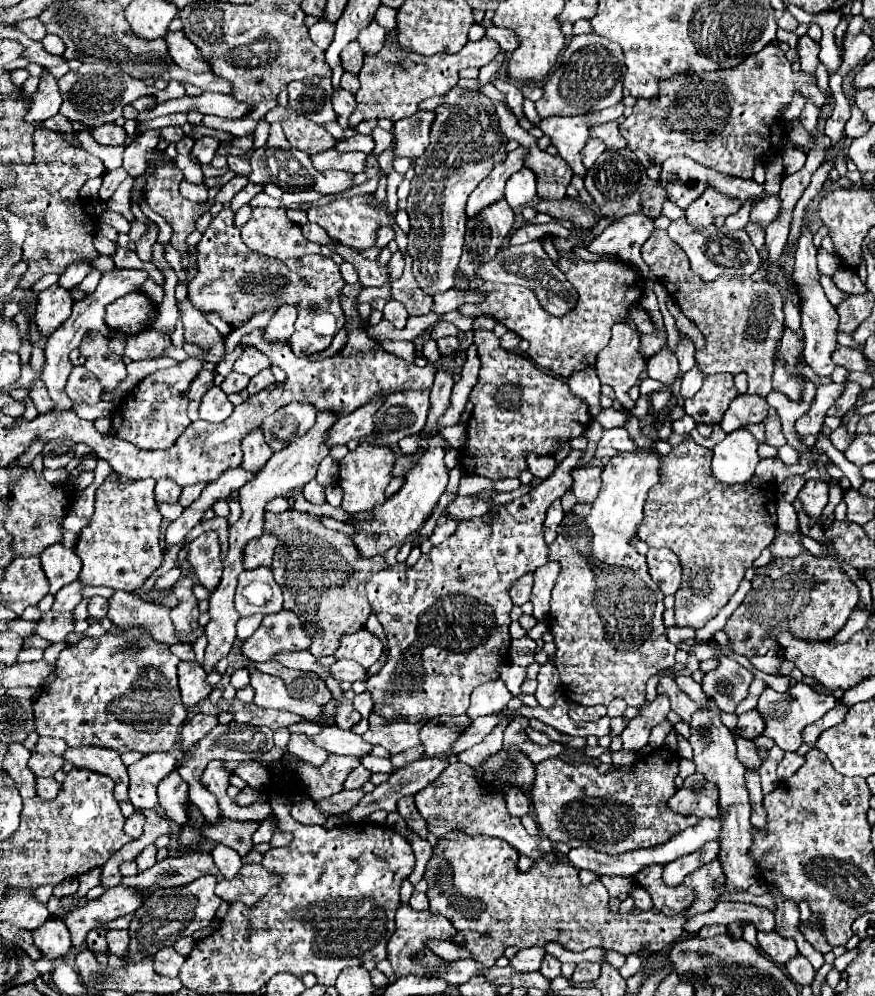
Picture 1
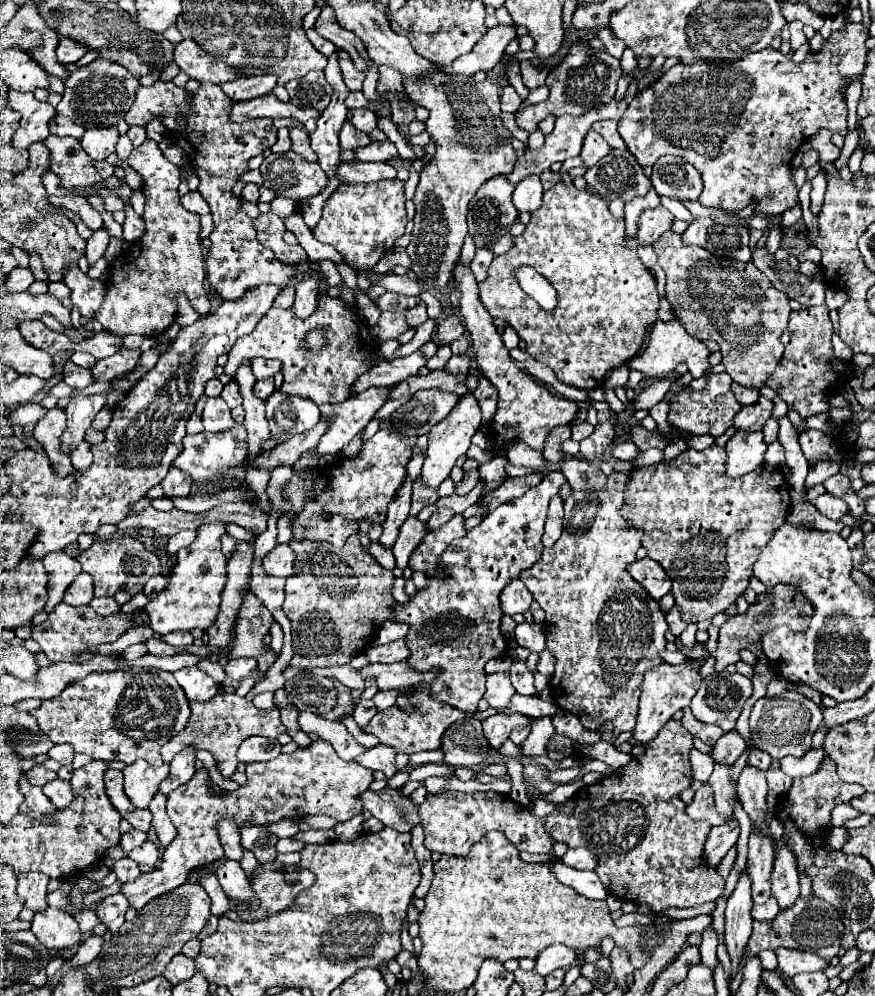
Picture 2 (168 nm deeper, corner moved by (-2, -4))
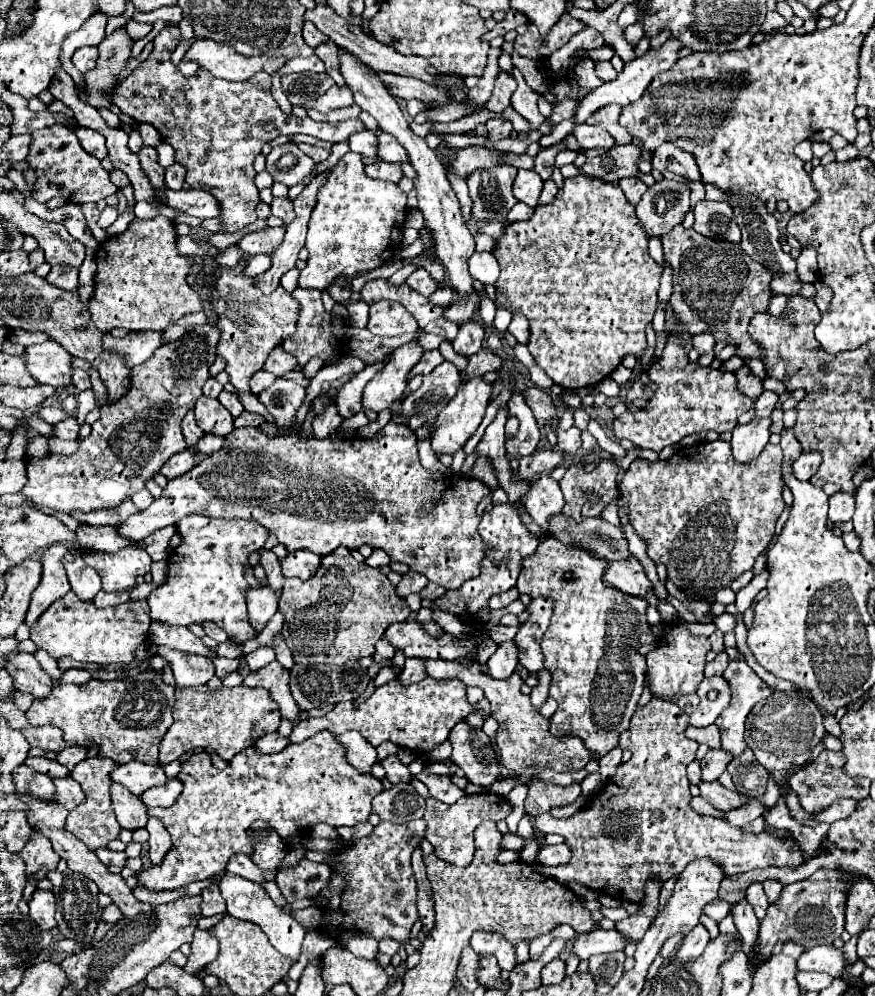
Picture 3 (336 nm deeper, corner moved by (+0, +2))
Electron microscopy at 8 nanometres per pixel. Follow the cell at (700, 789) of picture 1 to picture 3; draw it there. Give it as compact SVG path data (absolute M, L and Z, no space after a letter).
M702 781L700 785L700 797L704 797L708 803L712 803L718 811L730 811L730 809L736 809L742 805L740 801L740 795L736 791L730 791L726 789L720 781Z

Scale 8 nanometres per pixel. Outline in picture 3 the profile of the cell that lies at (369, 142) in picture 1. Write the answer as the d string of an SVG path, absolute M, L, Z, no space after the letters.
M386 133L378 135L378 157L382 161L390 161L390 163L408 161L406 159L406 149L392 135L386 135Z

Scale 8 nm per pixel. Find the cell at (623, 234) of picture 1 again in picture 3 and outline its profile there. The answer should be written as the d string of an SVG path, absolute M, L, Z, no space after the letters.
M662 179L648 187L636 205L636 217L646 235L664 235L674 225L682 223L690 209L690 189L682 181Z

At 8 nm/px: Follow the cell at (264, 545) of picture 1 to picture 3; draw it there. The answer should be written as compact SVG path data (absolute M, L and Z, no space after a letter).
M290 551L284 559L280 559L282 575L284 577L298 577L308 579L316 573L316 567L320 563L320 555L314 555L310 551Z

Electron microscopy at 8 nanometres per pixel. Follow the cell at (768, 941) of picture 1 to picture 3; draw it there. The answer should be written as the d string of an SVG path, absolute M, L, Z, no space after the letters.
M818 945L810 951L804 951L796 961L796 965L800 971L820 971L832 977L840 977L842 971L846 969L842 951L834 949L832 945Z

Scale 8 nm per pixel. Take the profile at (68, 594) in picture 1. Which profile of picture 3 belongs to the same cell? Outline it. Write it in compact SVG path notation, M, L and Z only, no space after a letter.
M76 557L72 563L66 563L64 567L68 571L72 593L82 601L92 601L92 597L102 589L100 575L92 567L84 565L80 557Z

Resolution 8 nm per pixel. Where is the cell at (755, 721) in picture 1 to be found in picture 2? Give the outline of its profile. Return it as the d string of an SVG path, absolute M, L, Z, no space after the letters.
M732 729L732 731L724 733L722 739L712 747L712 759L714 759L714 763L720 761L720 765L732 765L740 757L744 747L746 747L744 739Z

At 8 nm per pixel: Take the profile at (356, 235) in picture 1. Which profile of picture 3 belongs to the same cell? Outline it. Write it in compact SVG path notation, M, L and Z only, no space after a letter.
M352 151L346 153L332 169L330 179L318 191L318 201L312 211L308 223L308 237L306 237L306 247L310 251L310 257L308 257L308 265L300 271L298 287L304 289L328 287L338 275L346 275L348 279L352 279L358 271L376 269L384 265L396 255L396 249L400 245L400 235L404 229L404 219L406 219L406 193L398 187L398 183L370 179L364 173L362 155L354 155Z

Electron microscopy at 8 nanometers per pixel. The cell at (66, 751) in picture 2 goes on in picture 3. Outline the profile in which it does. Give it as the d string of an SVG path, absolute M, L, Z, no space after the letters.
M64 747L62 751L56 753L56 761L66 765L72 771L76 763L86 759L86 755L88 755L88 749L84 749L84 747Z

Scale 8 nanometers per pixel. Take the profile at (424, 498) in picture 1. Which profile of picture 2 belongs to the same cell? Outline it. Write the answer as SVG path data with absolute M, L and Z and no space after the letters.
M466 393L456 403L452 413L448 413L448 417L444 417L444 421L440 421L440 425L432 427L432 431L428 433L426 461L424 461L424 467L422 467L422 483L426 487L438 489L438 485L450 475L450 469L456 465L456 459L460 455L466 455L468 447L472 445L472 437L480 429L480 421L482 421L480 405L478 405L478 401L472 393Z

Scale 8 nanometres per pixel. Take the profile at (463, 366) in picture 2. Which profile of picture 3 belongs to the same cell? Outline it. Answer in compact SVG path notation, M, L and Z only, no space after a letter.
M480 321L464 323L460 327L458 337L452 341L454 351L458 355L464 355L464 357L470 357L470 355L478 353L482 349L482 343L484 343L484 325Z

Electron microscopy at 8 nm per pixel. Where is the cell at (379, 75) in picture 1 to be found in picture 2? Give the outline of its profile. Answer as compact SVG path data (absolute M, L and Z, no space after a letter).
M492 27L488 33L474 45L474 49L460 59L456 59L450 67L444 67L444 73L456 73L456 75L474 75L476 71L490 71L494 69L502 55L506 45L516 37L516 27Z

